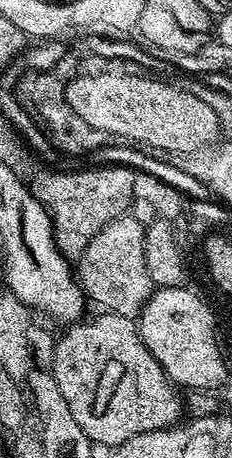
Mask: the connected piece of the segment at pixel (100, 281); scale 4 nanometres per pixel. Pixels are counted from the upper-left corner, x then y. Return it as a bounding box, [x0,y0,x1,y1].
[76,212,156,318]

